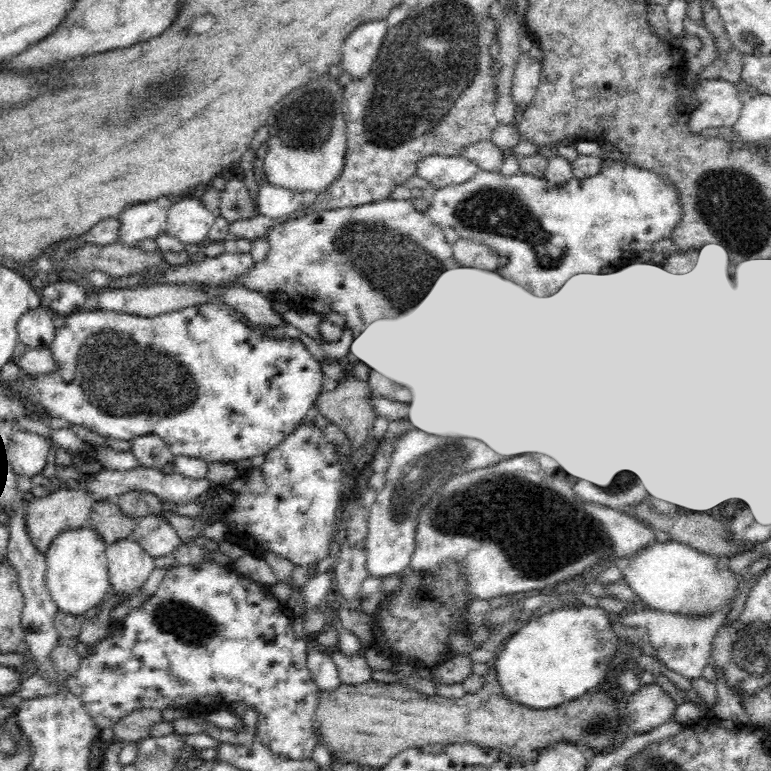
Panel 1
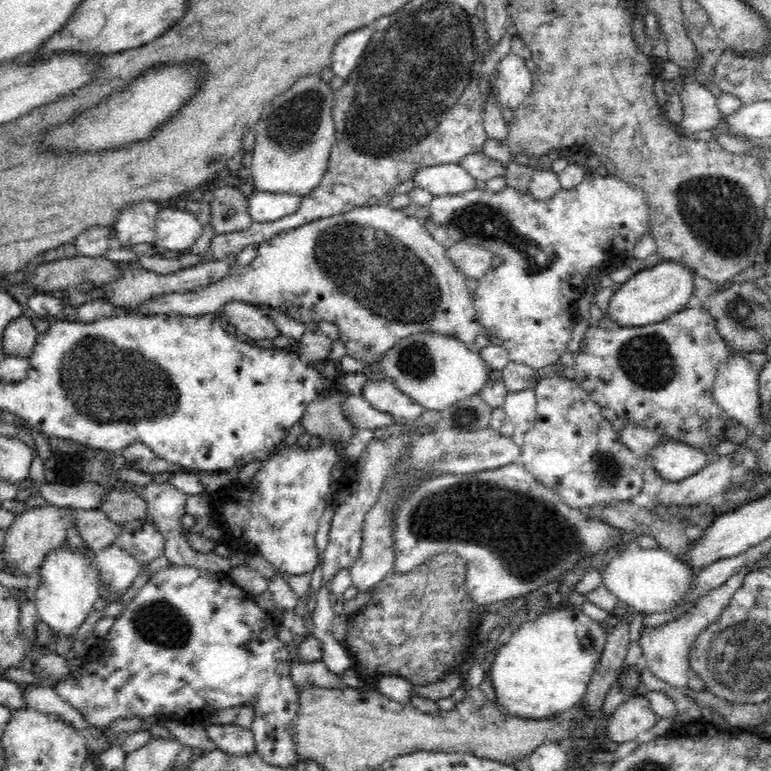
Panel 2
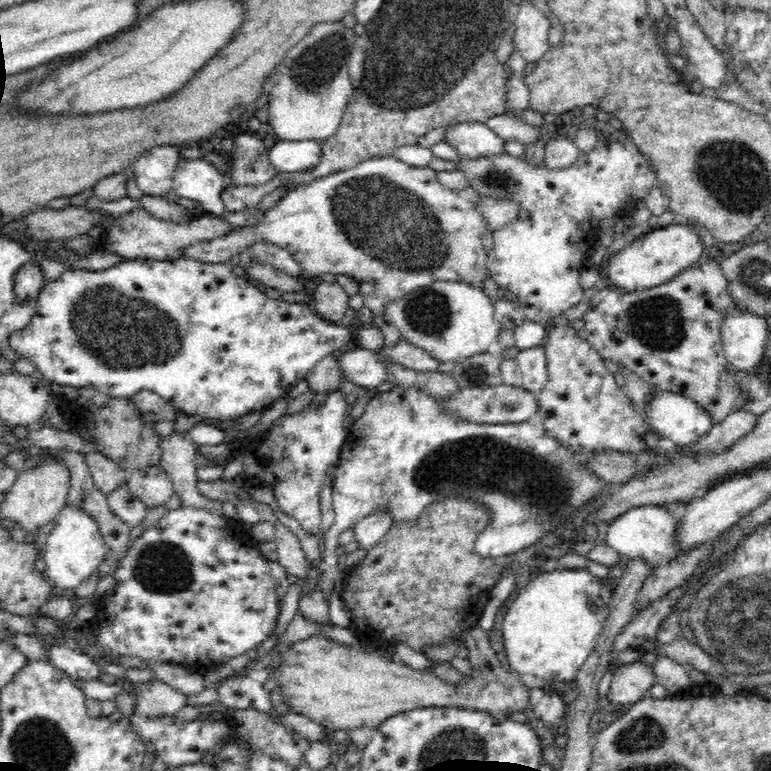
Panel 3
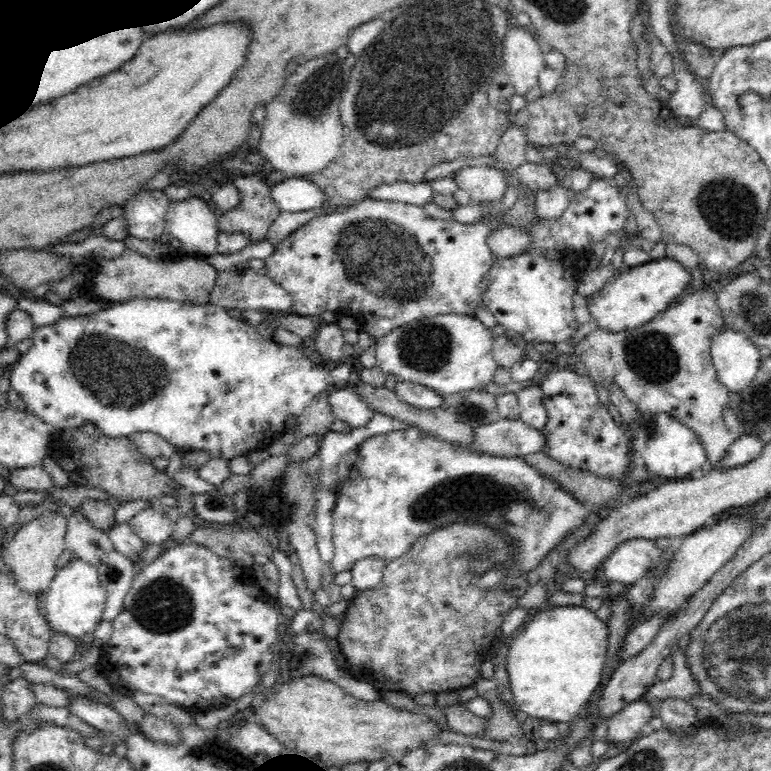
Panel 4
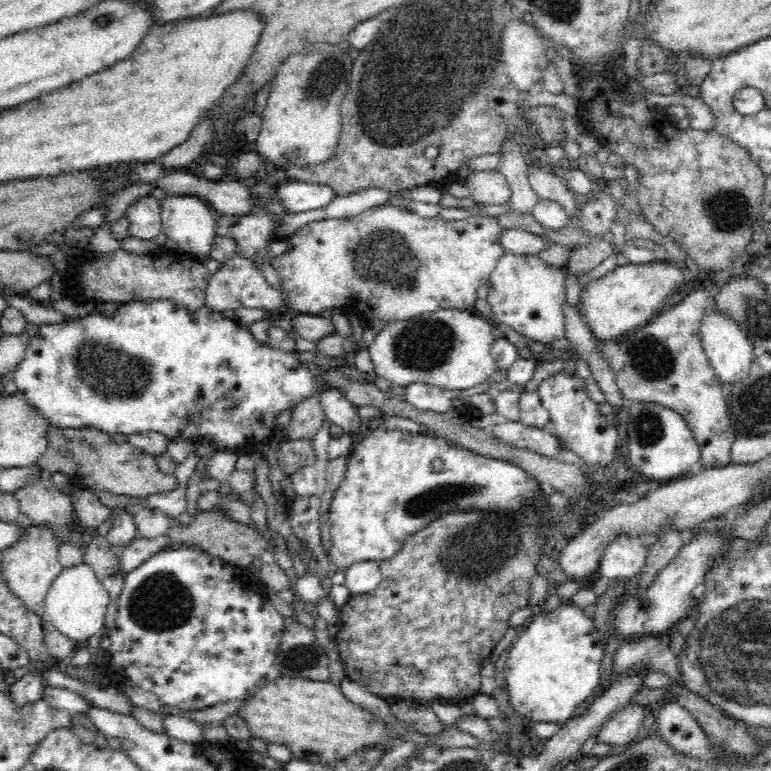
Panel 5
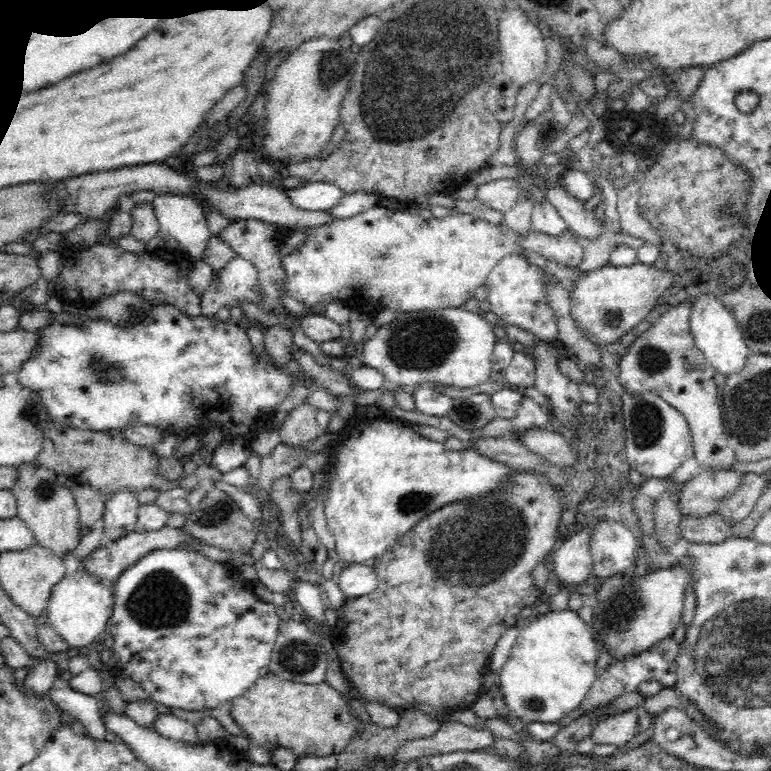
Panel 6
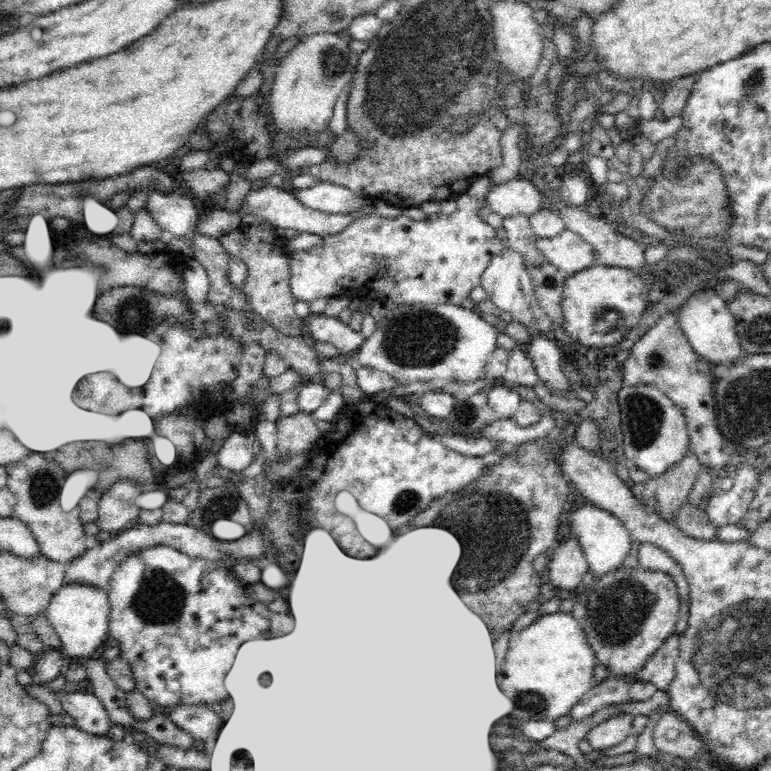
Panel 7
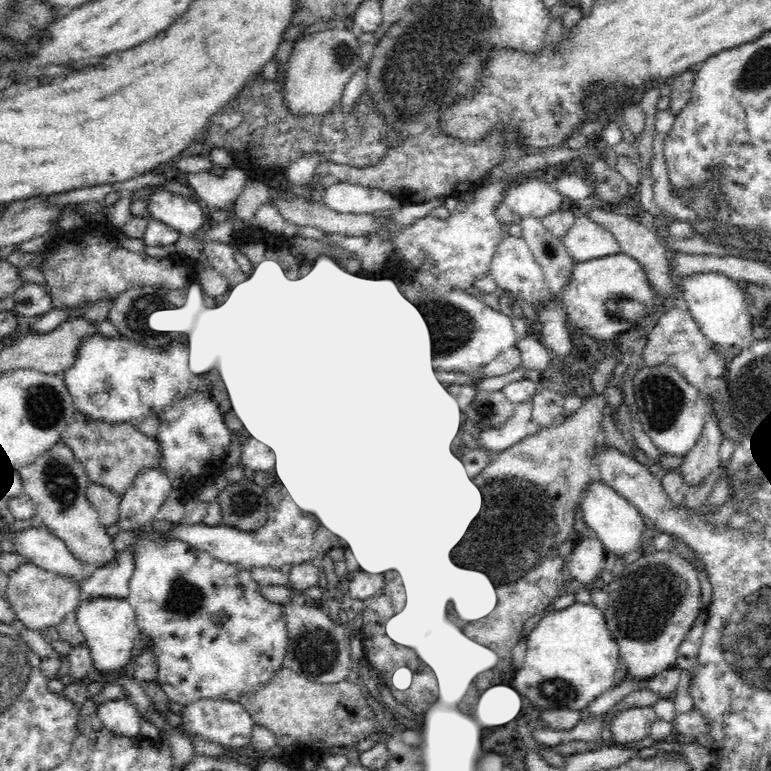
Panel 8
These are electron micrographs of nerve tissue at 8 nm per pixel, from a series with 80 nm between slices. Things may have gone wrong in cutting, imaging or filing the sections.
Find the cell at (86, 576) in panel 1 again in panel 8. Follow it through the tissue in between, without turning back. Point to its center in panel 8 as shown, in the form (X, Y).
(109, 625)

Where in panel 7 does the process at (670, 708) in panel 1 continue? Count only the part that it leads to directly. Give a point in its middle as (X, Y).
(613, 732)

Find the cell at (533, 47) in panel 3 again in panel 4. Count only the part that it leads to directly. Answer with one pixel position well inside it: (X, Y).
(522, 58)

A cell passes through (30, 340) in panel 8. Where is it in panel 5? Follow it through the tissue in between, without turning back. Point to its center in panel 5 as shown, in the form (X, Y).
(0, 358)

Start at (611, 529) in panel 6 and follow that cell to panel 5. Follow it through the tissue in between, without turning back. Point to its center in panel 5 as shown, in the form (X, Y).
(625, 558)

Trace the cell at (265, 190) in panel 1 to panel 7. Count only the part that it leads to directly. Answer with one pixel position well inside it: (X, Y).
(328, 198)

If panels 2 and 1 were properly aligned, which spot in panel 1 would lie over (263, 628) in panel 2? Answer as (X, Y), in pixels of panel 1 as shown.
(274, 619)

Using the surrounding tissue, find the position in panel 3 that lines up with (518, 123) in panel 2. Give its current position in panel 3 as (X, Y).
(537, 80)

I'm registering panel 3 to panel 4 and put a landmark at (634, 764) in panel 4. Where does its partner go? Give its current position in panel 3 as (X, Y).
(628, 731)

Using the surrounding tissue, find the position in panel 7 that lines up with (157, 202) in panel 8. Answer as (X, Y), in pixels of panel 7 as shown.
(144, 199)

